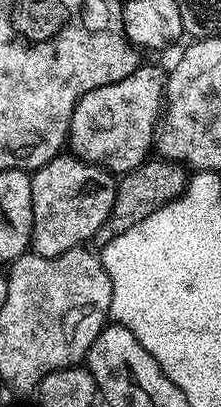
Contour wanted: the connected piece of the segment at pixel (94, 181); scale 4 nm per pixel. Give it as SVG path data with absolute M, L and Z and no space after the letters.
M61 153L46 165L39 167L37 171L31 172L31 176L34 209L31 250L47 259L57 259L62 253L95 240L98 229L110 217L110 209L114 209L117 180L113 172L97 167L95 163L88 163L78 155Z

